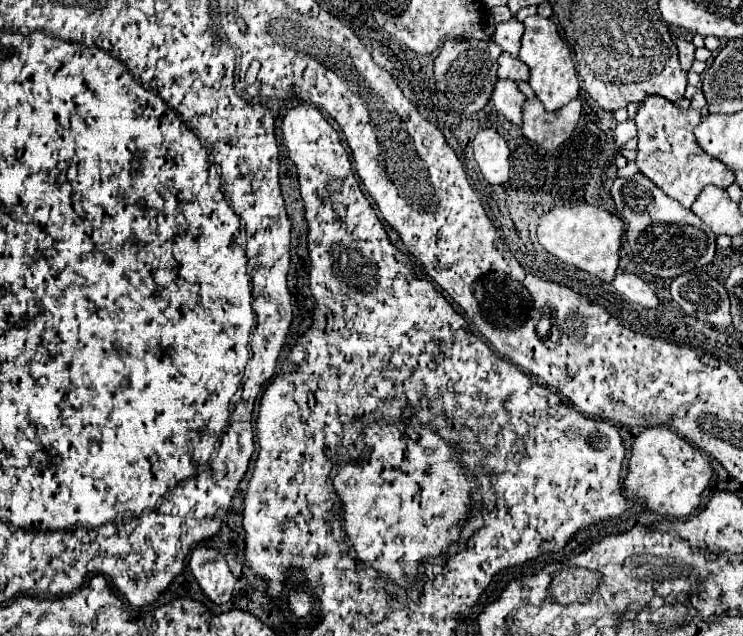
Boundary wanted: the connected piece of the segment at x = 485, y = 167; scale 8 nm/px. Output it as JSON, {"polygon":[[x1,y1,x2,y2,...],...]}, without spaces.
{"polygon":[[481,130,473,140,473,152,489,184,503,184,509,178,509,148,497,130]]}

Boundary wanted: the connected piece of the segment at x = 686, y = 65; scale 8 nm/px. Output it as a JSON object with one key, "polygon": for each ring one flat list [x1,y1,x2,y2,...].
{"polygon":[[677,40,677,48,679,48,679,62,681,62,681,68,687,72,691,68,691,62,693,62,693,52,695,52,695,46,691,42,685,42,685,40]]}

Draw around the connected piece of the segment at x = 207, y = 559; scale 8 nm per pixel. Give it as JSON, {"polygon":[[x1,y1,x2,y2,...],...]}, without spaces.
{"polygon":[[205,544,195,546,189,560,189,568,197,578,201,590,209,596,213,604,225,604,231,600,233,586,237,580,219,550,209,548]]}

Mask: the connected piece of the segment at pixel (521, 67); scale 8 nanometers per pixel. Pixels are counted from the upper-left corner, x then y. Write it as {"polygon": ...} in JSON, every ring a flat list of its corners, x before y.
{"polygon":[[501,52,501,56,499,56,497,74,499,74,499,78,511,78,515,82,529,80,529,68,519,58,511,58,507,52]]}

